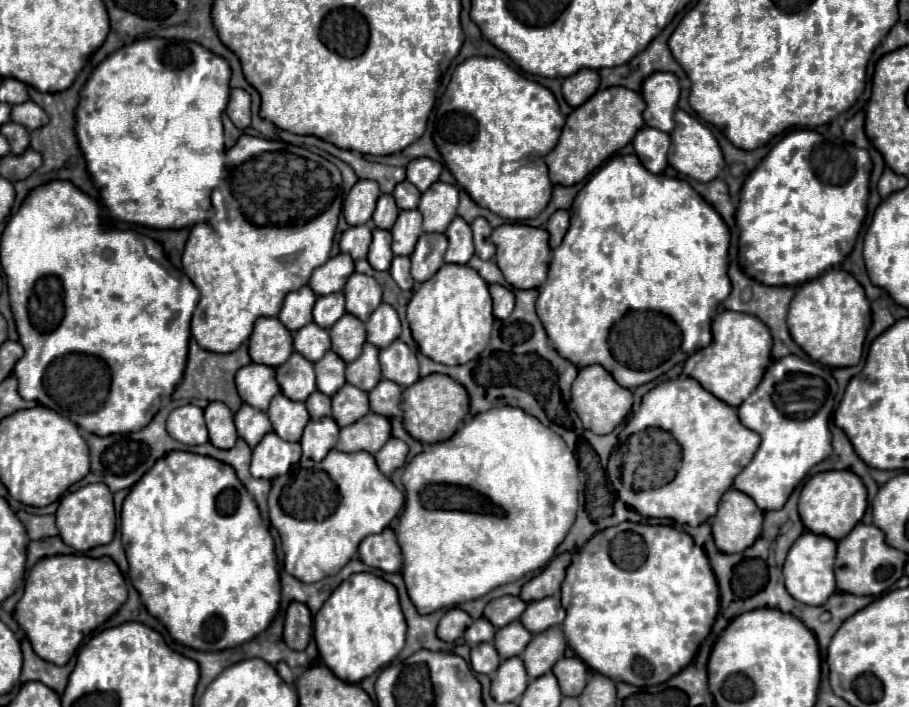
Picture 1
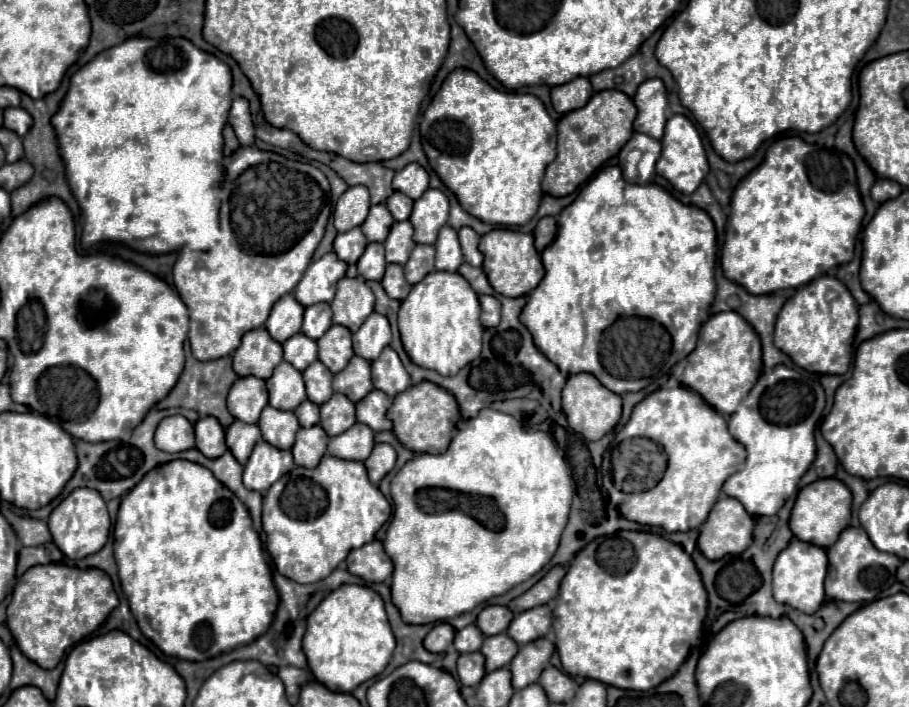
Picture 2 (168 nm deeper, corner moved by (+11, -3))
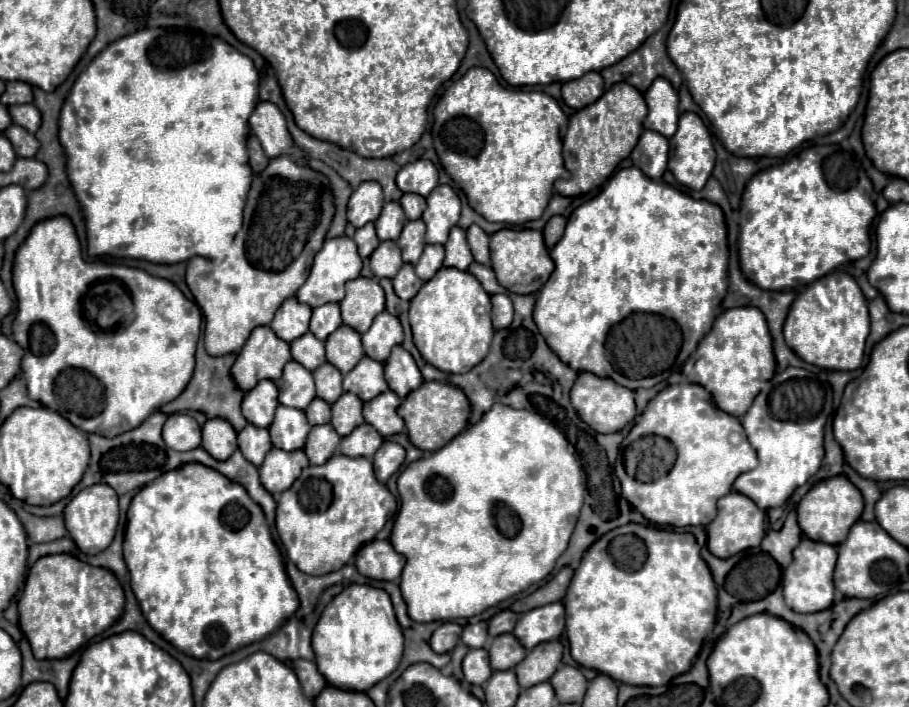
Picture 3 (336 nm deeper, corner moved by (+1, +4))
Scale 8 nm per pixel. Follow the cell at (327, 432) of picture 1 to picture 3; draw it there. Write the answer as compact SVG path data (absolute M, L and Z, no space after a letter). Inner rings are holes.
M329 424L313 426L303 450L311 464L325 464L335 454L339 442L341 442L341 438L333 430L333 426L329 426Z

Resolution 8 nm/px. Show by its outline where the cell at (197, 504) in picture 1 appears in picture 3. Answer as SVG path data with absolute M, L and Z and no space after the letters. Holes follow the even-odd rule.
M189 462L185 466L179 466L177 470L169 470L169 472L161 474L161 478L155 478L151 484L143 486L133 496L129 512L127 512L127 530L125 530L123 554L125 554L129 574L131 574L131 588L135 592L139 606L141 606L141 612L145 614L151 628L157 630L175 648L179 648L181 652L185 652L187 656L193 656L193 658L217 660L225 654L231 654L233 650L237 650L241 646L263 640L273 630L277 630L299 608L297 592L295 592L295 588L293 588L293 584L291 584L291 580L285 572L281 554L279 554L279 550L277 550L277 546L271 538L271 532L269 532L269 526L265 522L265 514L263 514L261 506L257 506L257 502L253 502L249 498L247 490L241 484L231 482L229 478L219 474L217 470L213 470L209 466L201 466L199 462Z

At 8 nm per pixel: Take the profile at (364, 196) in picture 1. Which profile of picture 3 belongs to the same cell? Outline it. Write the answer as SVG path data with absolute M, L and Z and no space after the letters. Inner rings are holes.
M363 182L357 186L349 198L347 206L347 220L355 226L361 228L367 222L375 222L381 214L385 200L383 200L383 190L377 186L377 182Z

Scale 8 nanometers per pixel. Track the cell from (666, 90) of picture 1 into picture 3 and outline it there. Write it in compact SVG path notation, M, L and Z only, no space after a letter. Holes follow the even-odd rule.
M655 78L649 90L645 92L645 102L649 114L643 126L671 138L677 130L677 118L679 118L679 108L677 108L679 96L671 86L671 82L667 78Z

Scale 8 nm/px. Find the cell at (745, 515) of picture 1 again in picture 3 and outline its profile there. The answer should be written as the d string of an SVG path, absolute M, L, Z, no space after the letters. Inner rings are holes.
M729 492L727 496L719 498L717 502L719 514L717 518L707 526L707 548L717 558L729 558L737 552L743 552L747 548L757 548L761 538L765 536L765 512L757 508L757 504L751 498L745 498L745 494Z

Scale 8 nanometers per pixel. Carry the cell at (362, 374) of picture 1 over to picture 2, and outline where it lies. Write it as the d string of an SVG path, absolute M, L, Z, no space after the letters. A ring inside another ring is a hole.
M353 357L349 365L333 377L333 391L343 393L353 403L361 401L373 389L371 383L371 363L363 357Z

